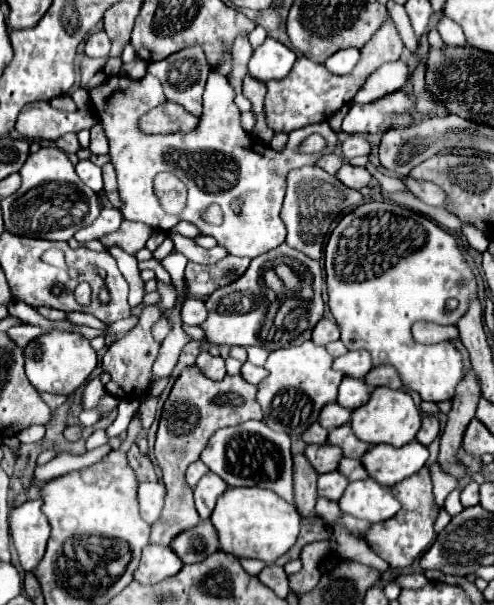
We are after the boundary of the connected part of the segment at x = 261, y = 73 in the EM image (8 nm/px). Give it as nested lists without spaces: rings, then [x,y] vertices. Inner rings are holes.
[[[266,38],[266,42],[254,50],[248,62],[248,74],[260,82],[282,80],[290,72],[294,60],[296,54],[288,46],[276,42],[274,38]]]

